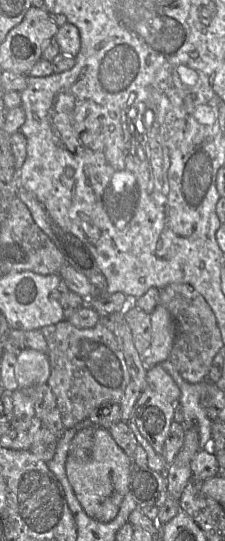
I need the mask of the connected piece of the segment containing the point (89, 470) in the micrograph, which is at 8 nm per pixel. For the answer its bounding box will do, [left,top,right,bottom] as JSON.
[66,428,130,522]

